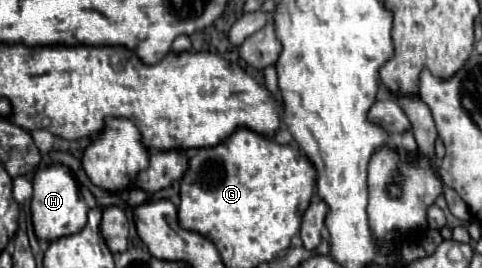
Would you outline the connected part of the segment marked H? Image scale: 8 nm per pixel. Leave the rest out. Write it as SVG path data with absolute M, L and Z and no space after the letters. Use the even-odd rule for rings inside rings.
M53 164L39 170L33 178L33 200L31 200L31 216L35 234L39 240L57 240L67 234L77 234L87 223L89 208L79 196L77 182L73 172L63 164Z

